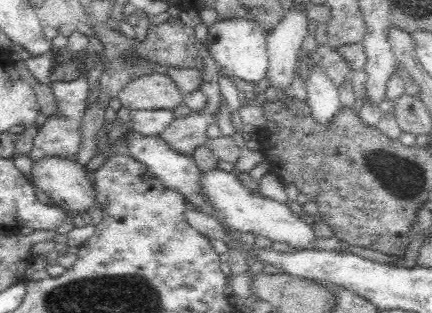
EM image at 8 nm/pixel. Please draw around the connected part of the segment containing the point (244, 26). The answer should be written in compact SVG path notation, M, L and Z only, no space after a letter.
M220 20L220 22L217 21L208 28L206 46L215 63L230 72L233 79L241 79L257 84L267 77L267 36L268 33L252 20Z

